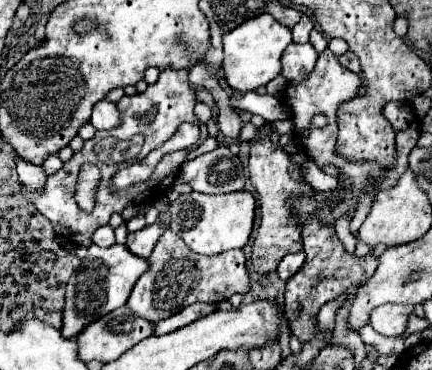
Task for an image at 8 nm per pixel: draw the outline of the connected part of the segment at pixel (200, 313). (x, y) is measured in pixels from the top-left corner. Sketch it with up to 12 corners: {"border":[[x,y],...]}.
{"border":[[195,303],[155,323],[155,335],[171,333],[213,313],[215,305]]}

